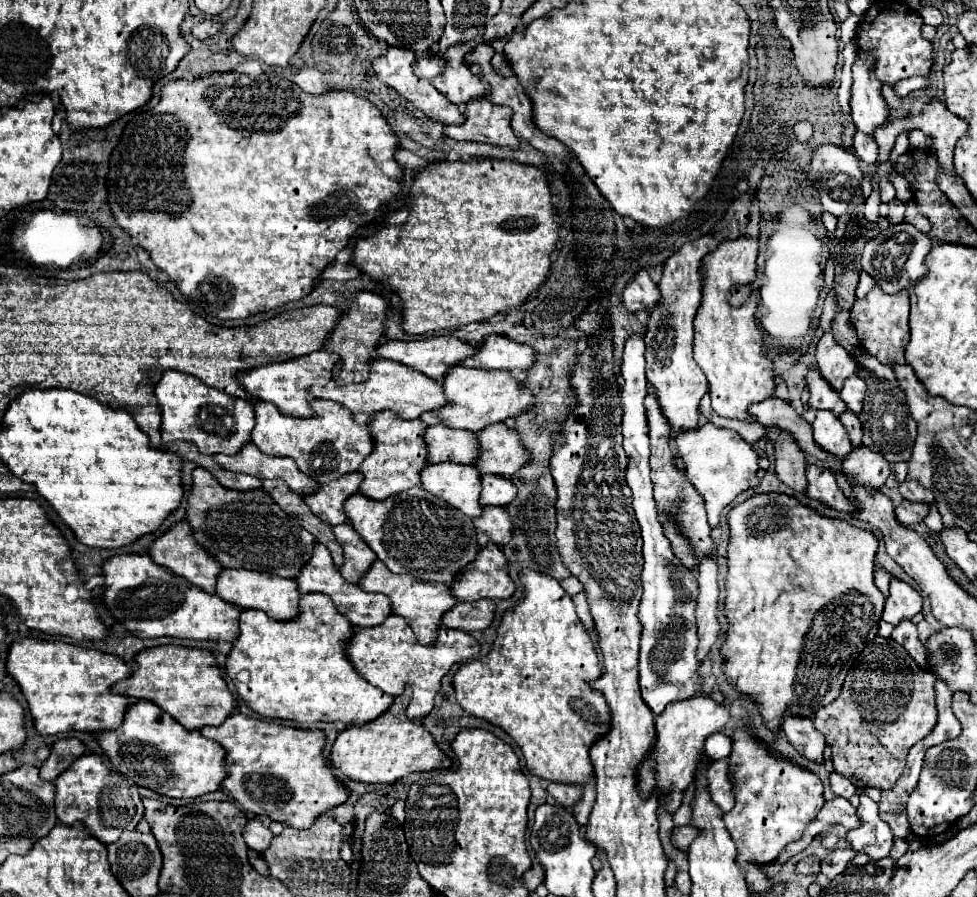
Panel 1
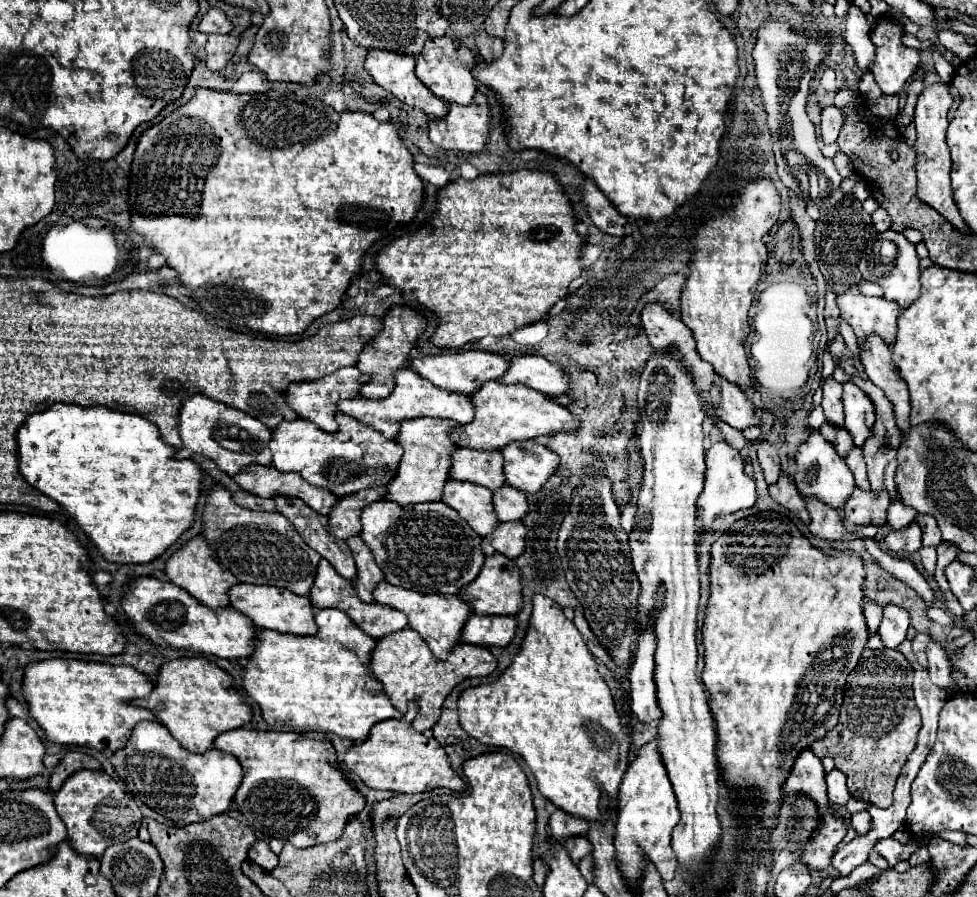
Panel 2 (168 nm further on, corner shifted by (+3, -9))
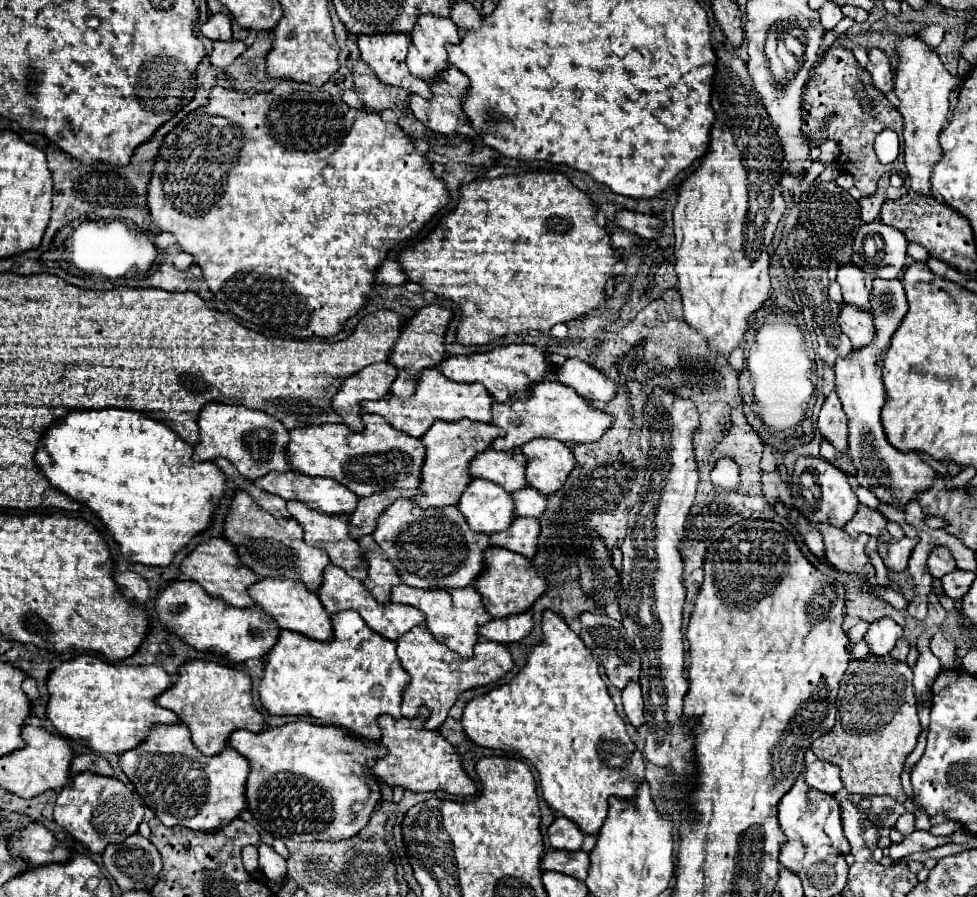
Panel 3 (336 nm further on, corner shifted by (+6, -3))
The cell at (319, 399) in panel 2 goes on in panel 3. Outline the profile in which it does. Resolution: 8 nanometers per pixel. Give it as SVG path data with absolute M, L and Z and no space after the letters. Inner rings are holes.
M387 362L371 364L343 380L341 388L331 400L331 408L343 418L343 424L353 432L361 430L361 400L381 400L395 378L393 366Z

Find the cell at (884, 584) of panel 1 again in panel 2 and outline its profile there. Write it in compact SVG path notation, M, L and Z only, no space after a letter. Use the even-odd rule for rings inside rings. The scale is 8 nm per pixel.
M864 600L864 618L866 618L868 632L870 634L878 632L878 626L880 626L880 620L882 620L882 606L878 606L876 602Z

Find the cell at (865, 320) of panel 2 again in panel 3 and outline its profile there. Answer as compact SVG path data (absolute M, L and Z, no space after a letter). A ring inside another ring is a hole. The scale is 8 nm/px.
M845 264L837 272L837 282L841 286L845 304L851 304L851 306L857 306L859 310L871 312L871 290L873 290L871 276L867 276L855 264Z

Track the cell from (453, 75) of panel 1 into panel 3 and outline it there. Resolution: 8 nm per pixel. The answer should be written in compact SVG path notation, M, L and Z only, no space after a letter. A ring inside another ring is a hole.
M429 14L425 18L417 20L417 28L413 28L413 36L411 36L411 48L407 54L407 66L409 72L421 80L435 80L439 74L443 74L449 68L447 62L447 50L445 44L457 44L459 34L457 34L457 26L449 20L449 18L429 18Z

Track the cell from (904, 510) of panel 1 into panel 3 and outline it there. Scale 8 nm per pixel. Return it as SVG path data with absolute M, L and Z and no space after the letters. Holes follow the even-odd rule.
M891 538L889 542L883 542L879 548L879 554L881 554L885 566L895 572L905 570L909 554L917 542L919 542L919 538L901 538L901 540Z

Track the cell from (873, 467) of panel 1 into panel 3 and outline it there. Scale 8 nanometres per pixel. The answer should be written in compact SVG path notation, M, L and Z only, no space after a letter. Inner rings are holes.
M859 504L855 516L845 524L845 532L849 536L857 536L861 532L865 534L871 534L871 536L877 536L879 540L887 542L891 540L889 532L887 532L887 518L879 512L879 510L871 510L867 508L865 504Z

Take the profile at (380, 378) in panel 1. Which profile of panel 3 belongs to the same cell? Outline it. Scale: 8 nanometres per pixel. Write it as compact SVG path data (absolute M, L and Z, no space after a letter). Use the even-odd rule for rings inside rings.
M427 368L427 370L421 370L419 380L415 382L415 392L407 400L399 400L399 398L365 400L361 402L361 410L379 414L395 430L419 438L421 434L425 434L425 430L429 430L433 420L457 422L461 418L469 418L469 420L479 420L479 422L491 422L491 404L493 404L493 398L481 384L449 382L447 378L443 378L443 374L439 374L437 368Z

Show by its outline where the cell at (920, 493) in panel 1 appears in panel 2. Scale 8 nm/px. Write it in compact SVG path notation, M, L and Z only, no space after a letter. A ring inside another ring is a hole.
M918 516L918 526L922 528L924 536L922 536L922 546L940 546L942 544L942 536L938 530L938 524L932 516Z

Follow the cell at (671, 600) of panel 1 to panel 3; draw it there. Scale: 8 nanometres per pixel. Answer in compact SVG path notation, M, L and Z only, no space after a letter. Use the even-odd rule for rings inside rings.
M629 682L627 688L623 688L623 706L627 720L637 728L645 724L643 718L643 694L641 694L641 684L639 682Z

